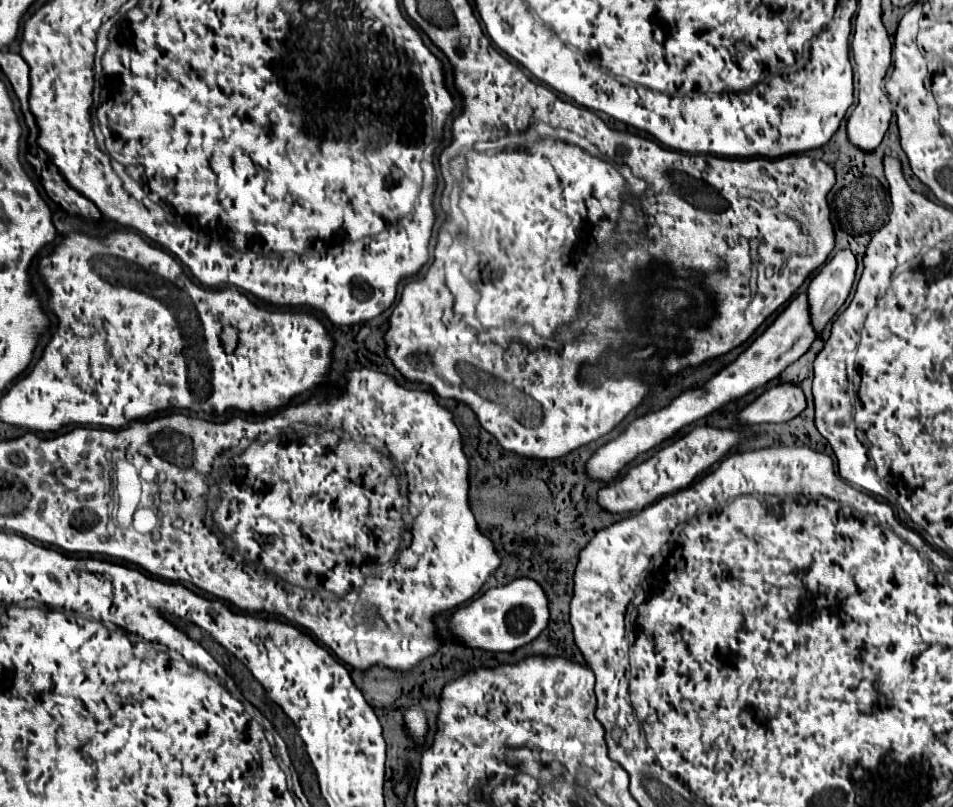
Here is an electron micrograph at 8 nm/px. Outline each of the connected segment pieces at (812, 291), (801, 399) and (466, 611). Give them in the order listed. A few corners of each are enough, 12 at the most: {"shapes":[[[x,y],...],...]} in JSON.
{"shapes":[[[839,250],[811,278],[817,334],[847,300],[857,258]],[[797,384],[765,390],[739,420],[789,422],[807,408]],[[539,582],[491,588],[451,616],[471,648],[511,652],[549,622]]]}

